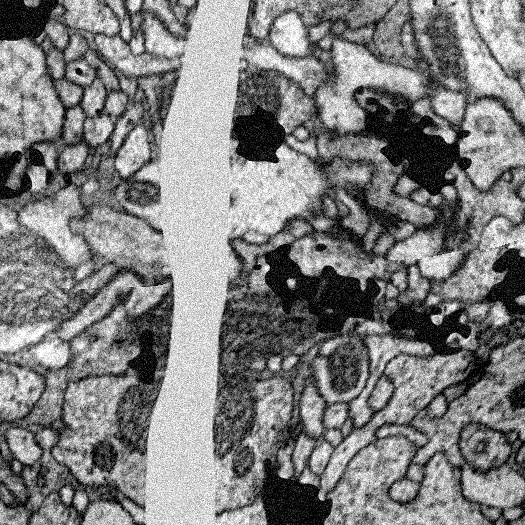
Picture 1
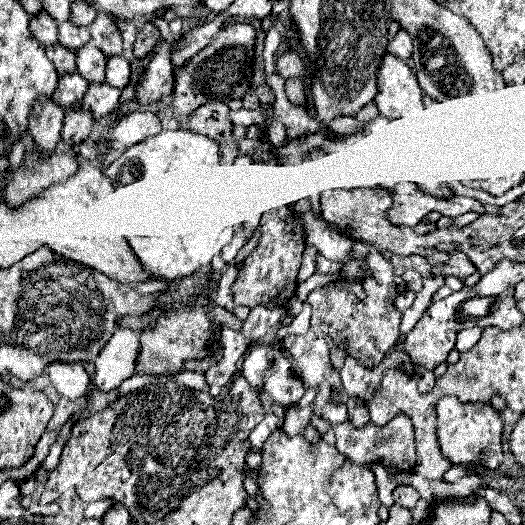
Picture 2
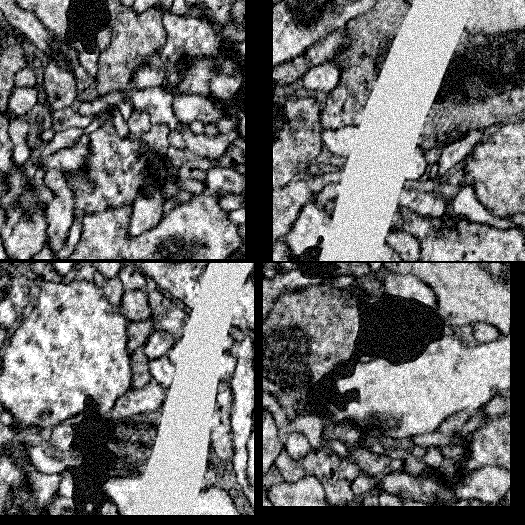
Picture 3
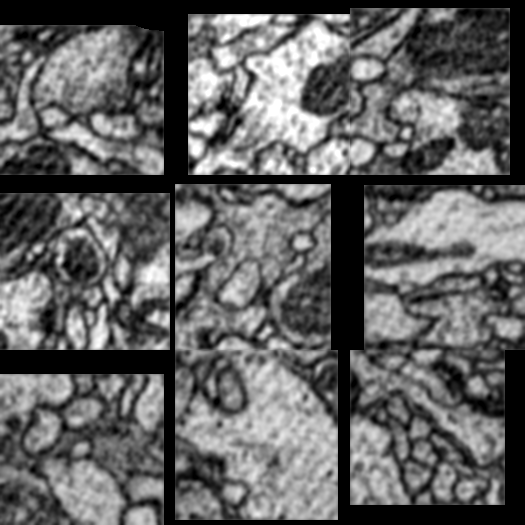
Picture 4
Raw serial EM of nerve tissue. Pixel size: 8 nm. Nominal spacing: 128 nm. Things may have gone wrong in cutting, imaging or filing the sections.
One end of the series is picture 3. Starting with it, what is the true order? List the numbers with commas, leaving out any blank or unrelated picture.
3, 4, 1, 2

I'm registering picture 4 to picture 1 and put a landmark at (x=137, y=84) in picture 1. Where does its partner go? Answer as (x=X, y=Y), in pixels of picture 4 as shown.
(x=488, y=466)

